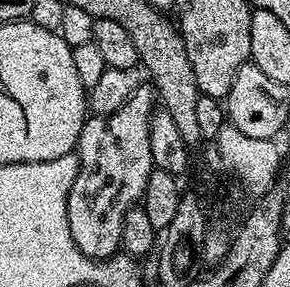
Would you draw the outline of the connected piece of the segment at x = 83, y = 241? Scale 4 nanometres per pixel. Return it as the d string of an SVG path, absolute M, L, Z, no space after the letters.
M142 82L120 110L107 116L91 115L80 130L78 173L68 194L68 230L72 230L72 242L93 260L109 260L122 248L124 216L141 201L148 178L154 173L148 126L155 111L156 92Z

